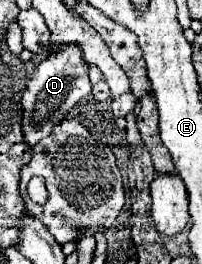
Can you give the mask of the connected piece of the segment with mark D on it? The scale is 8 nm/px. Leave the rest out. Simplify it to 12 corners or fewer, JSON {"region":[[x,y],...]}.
{"region":[[77,45],[41,61],[21,99],[33,149],[89,93]]}

